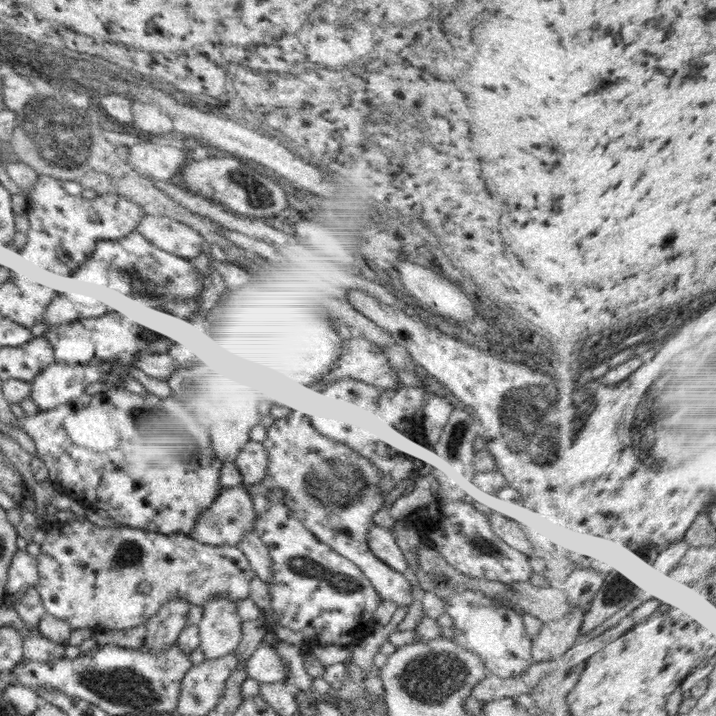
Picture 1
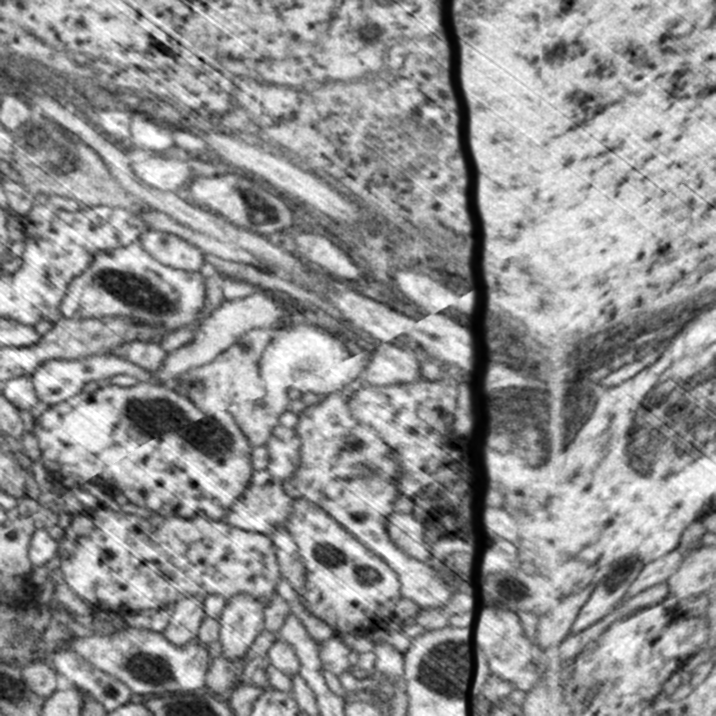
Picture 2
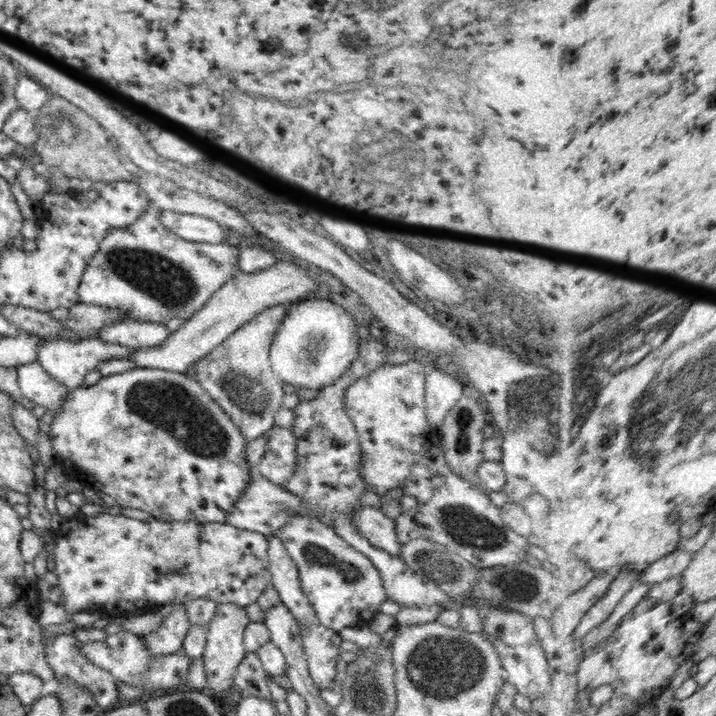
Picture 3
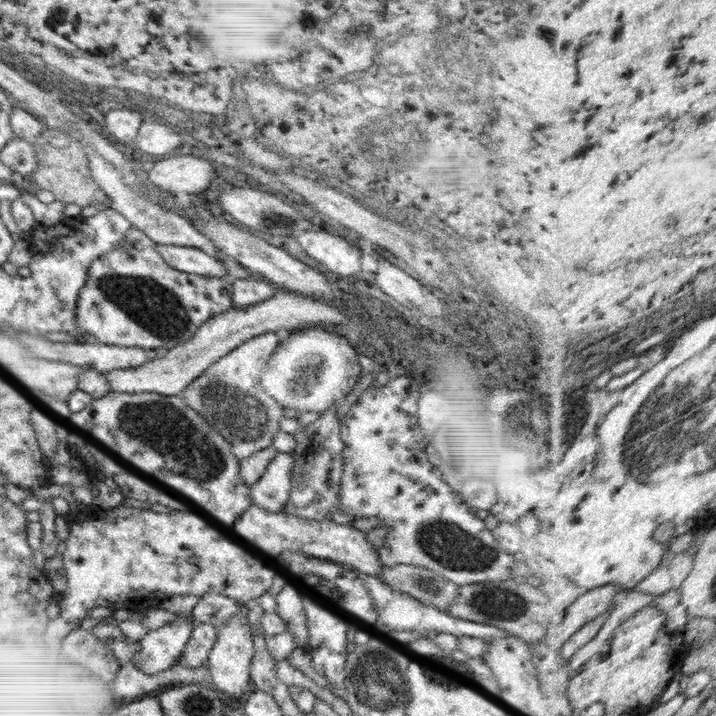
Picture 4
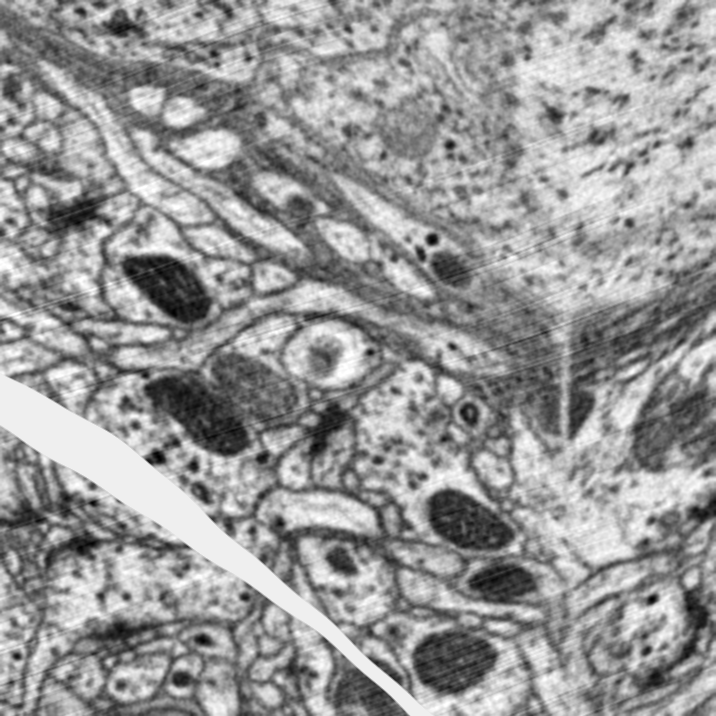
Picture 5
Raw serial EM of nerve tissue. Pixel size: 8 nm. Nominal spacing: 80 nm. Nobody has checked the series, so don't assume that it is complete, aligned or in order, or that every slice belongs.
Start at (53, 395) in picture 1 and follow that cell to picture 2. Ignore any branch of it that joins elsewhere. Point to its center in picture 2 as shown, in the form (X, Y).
(57, 380)

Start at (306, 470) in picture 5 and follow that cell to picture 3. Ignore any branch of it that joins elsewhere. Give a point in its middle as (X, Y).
(279, 464)

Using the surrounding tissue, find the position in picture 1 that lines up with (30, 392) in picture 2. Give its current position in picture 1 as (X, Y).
(33, 393)

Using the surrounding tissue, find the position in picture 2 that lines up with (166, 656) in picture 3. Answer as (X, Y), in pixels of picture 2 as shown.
(179, 656)

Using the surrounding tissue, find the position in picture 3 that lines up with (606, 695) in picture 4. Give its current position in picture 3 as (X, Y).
(615, 679)

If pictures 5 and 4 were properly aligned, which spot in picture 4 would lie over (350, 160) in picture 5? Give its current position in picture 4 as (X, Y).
(336, 178)

